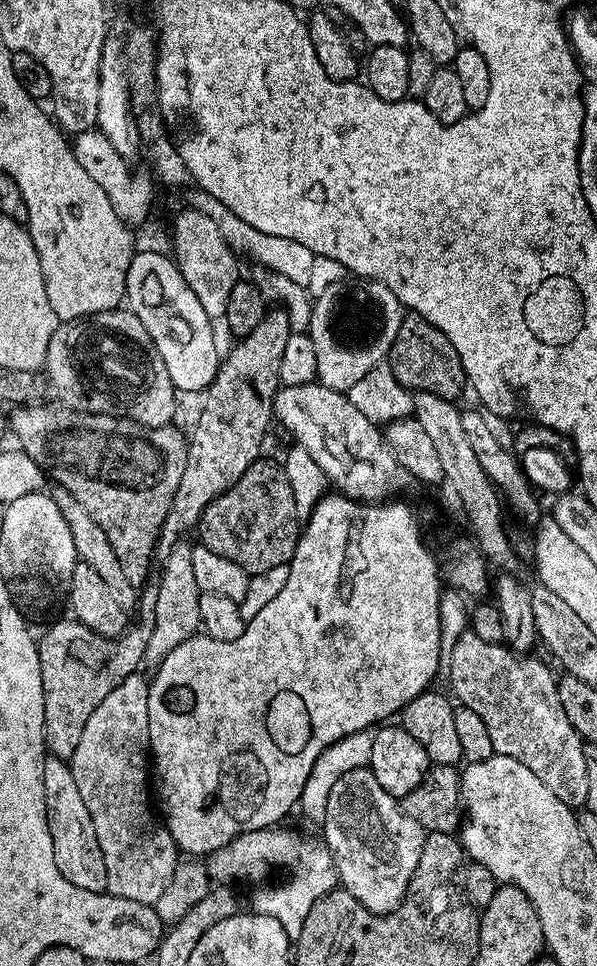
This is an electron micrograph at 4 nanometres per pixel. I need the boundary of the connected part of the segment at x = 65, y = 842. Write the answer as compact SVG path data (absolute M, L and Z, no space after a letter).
M48 754L44 758L44 805L46 822L50 830L50 842L54 842L54 862L62 870L62 880L82 886L82 890L104 892L107 889L106 862L102 858L102 846L98 846L98 834L94 834L94 822L90 822L90 810L78 794L78 782L74 782L72 765L67 760L60 760Z

